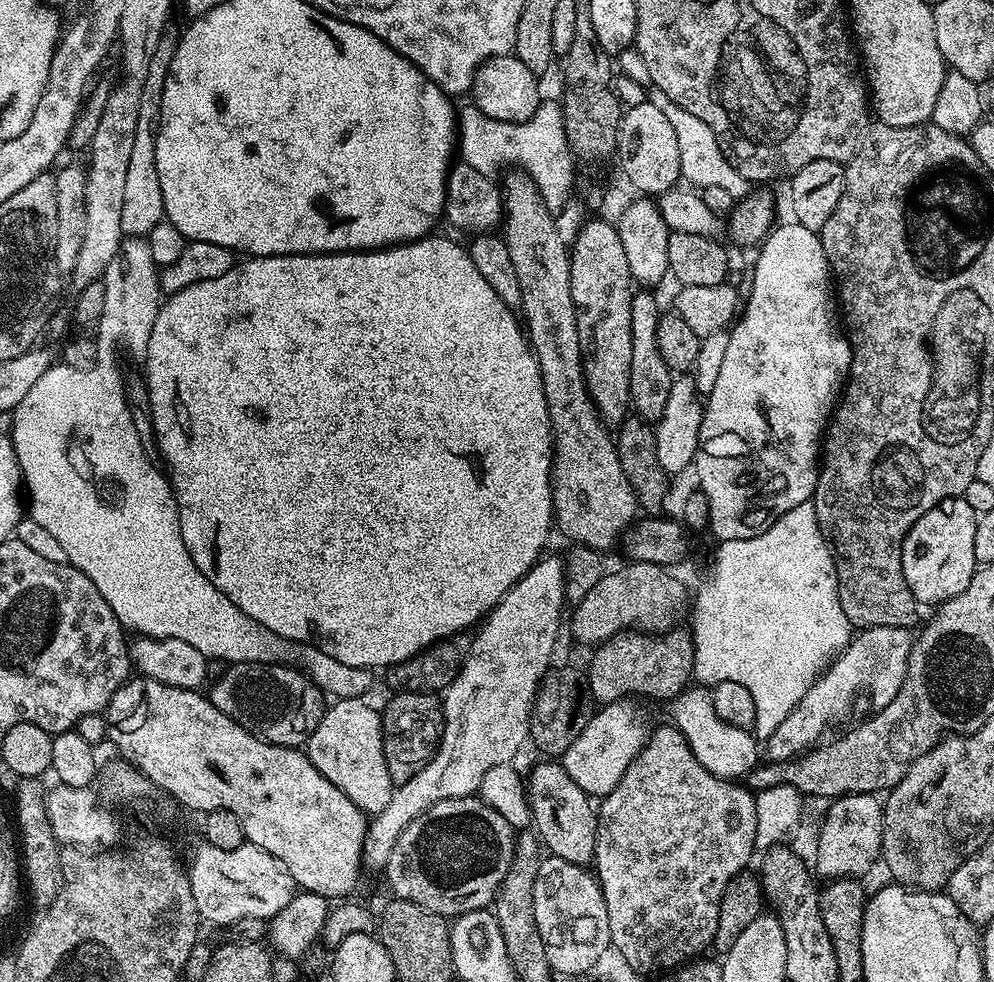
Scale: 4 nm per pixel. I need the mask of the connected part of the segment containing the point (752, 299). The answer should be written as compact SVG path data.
M795 222L777 223L759 245L758 254L752 272L752 289L742 304L738 319L731 325L726 342L726 355L718 374L718 382L714 382L714 390L707 396L703 405L704 417L700 427L700 451L694 461L694 473L700 479L699 491L704 492L709 503L709 520L707 527L717 536L717 541L745 540L762 534L782 514L794 510L794 506L809 503L816 492L816 479L820 476L822 463L822 437L825 435L828 421L838 404L838 397L845 387L852 366L852 347L848 345L847 335L842 331L838 319L838 304L834 299L834 288L830 283L830 269L824 247L817 233L806 230L806 226Z

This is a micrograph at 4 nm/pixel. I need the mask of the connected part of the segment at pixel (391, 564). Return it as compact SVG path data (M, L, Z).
M429 234L408 244L395 244L393 248L374 248L367 252L254 256L241 259L244 260L241 264L240 261L233 263L232 268L219 278L210 278L206 282L198 282L194 286L186 286L171 293L161 303L158 318L154 318L154 326L146 338L148 357L144 360L144 368L148 371L147 403L152 410L156 445L160 448L159 459L164 460L163 467L176 497L176 509L180 511L182 542L186 542L186 550L190 550L194 566L198 566L198 570L202 570L202 574L206 574L206 578L210 578L210 582L214 582L214 586L222 594L226 594L226 598L230 598L230 602L234 602L234 606L238 606L242 614L266 626L266 630L278 634L283 640L291 640L293 644L313 644L315 648L322 650L322 654L330 654L330 658L338 658L338 662L346 662L346 666L388 670L393 664L400 664L442 640L455 637L455 632L460 632L471 624L479 625L503 596L530 571L533 564L541 559L540 547L547 542L548 531L553 531L554 528L552 427L550 414L546 410L546 394L542 390L540 367L532 353L532 345L528 343L517 313L508 308L480 275L471 261L467 247L436 235Z

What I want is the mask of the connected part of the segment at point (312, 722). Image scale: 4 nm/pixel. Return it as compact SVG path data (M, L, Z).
M287 663L228 664L225 669L216 681L215 679L211 681L212 689L207 689L206 695L213 706L222 710L222 714L229 716L234 723L241 724L247 732L254 734L258 739L271 744L281 744L284 748L300 748L307 745L313 730L321 727L326 716L325 697L315 682L309 679L299 667L289 666Z

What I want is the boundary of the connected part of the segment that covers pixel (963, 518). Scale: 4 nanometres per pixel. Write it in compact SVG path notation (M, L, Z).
M953 498L934 506L912 524L902 546L902 574L906 574L906 586L910 586L921 605L939 606L970 586L970 578L978 567L974 558L977 515L970 510L970 502Z

